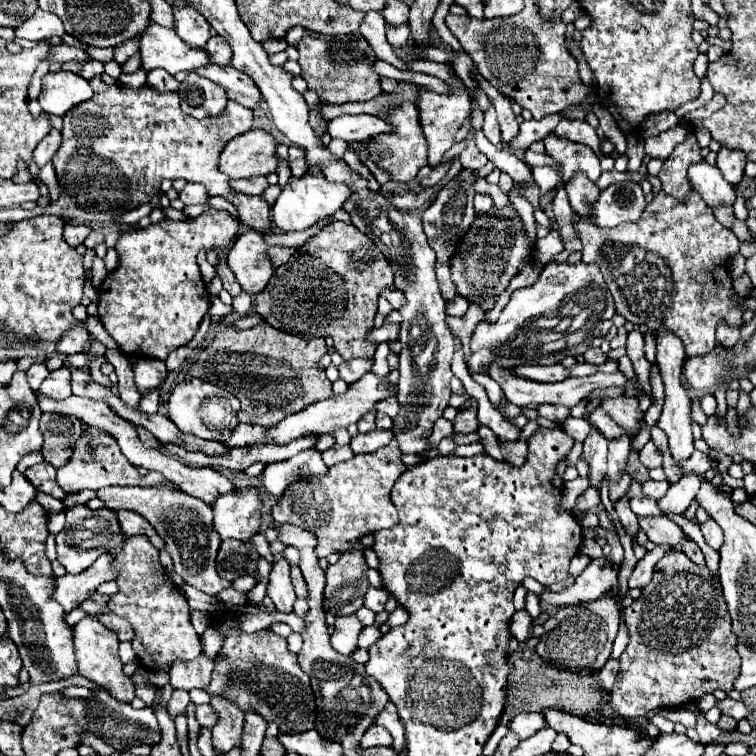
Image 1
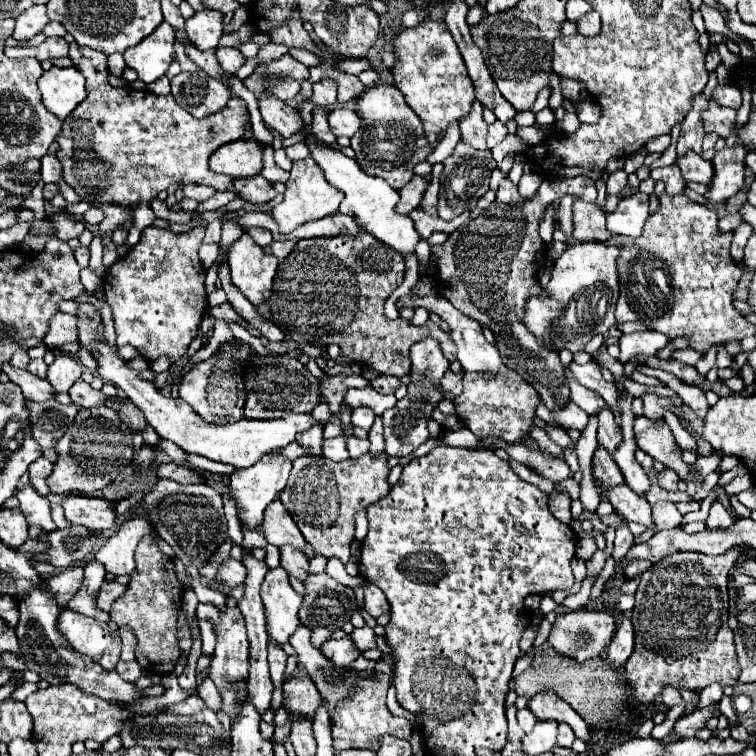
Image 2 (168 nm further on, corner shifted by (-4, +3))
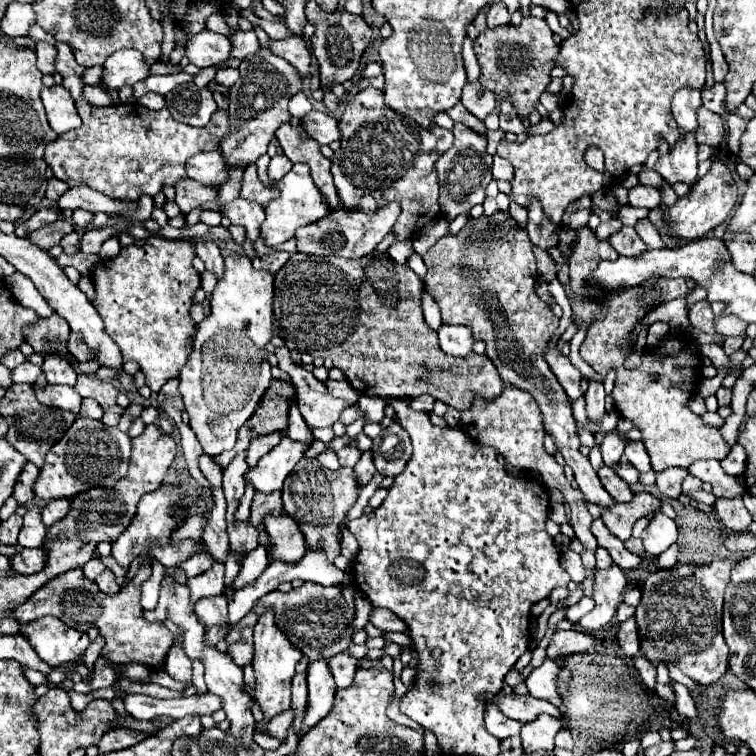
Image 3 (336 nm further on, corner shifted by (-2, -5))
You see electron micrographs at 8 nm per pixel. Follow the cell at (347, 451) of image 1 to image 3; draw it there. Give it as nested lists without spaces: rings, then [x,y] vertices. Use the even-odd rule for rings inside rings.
[[[324,449],[318,457],[316,457],[320,463],[322,463],[322,467],[326,467],[326,469],[338,469],[340,465],[338,465],[338,457],[336,457],[336,453],[334,453],[334,449]]]

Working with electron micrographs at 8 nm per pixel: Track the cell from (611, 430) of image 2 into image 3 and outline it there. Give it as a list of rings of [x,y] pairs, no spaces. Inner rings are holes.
[[[588,379],[588,391],[584,395],[586,399],[586,411],[588,411],[588,417],[592,421],[600,421],[604,417],[604,387],[602,383],[594,381],[594,379]]]

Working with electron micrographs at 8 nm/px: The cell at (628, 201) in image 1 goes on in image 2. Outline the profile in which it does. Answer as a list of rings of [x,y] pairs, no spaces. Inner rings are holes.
[[[638,191],[632,197],[620,199],[616,211],[606,213],[606,227],[610,233],[638,237],[648,219],[648,209],[650,209],[648,195]]]

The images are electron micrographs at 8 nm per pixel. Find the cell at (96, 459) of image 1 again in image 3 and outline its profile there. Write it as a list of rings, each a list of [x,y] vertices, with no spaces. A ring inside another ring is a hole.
[[[78,417],[72,427],[64,433],[64,437],[50,447],[44,465],[40,469],[40,475],[34,483],[34,495],[42,501],[52,501],[52,499],[70,499],[82,491],[88,491],[92,487],[112,487],[120,477],[126,475],[128,471],[128,461],[130,461],[130,437],[122,433],[118,427],[108,427],[102,421],[94,421],[88,417]]]

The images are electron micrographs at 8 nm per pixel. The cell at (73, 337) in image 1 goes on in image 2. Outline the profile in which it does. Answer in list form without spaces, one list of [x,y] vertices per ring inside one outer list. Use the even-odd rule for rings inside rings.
[[[58,313],[50,321],[50,329],[44,335],[46,347],[62,347],[66,343],[78,343],[78,317]]]

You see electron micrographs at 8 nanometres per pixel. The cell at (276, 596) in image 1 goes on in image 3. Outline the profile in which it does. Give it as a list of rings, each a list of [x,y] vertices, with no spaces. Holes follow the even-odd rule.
[[[266,611],[264,615],[260,615],[260,623],[254,629],[254,649],[256,649],[254,659],[252,659],[252,667],[254,667],[254,675],[256,675],[254,699],[258,701],[258,705],[264,713],[264,719],[256,721],[256,731],[266,733],[268,721],[290,707],[290,681],[294,677],[294,667],[296,667],[298,659],[302,657],[302,651],[292,649],[292,643],[288,641],[288,637],[274,625],[272,611]]]

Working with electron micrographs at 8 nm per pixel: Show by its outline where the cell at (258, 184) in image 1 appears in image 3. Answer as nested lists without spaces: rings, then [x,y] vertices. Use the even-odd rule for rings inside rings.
[[[234,199],[222,207],[222,217],[228,217],[232,225],[240,225],[246,229],[246,237],[256,241],[260,235],[260,225],[264,221],[264,209],[248,199]]]

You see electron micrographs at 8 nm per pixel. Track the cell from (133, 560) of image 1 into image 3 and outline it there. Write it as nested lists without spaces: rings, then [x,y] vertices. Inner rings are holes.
[[[144,565],[136,573],[136,577],[130,579],[130,583],[126,587],[122,587],[116,595],[106,595],[98,589],[98,585],[94,581],[90,581],[82,573],[80,567],[76,567],[72,571],[66,571],[64,575],[50,579],[44,587],[40,587],[34,595],[30,595],[30,599],[26,603],[22,603],[14,611],[14,615],[16,615],[18,623],[30,623],[38,617],[52,615],[52,617],[62,619],[68,627],[74,627],[78,631],[96,627],[100,637],[104,637],[104,641],[106,641],[100,657],[104,657],[116,665],[136,661],[146,667],[158,669],[164,663],[168,649],[172,647],[172,633],[166,629],[164,623],[148,623],[142,617],[140,587],[150,575],[152,575],[150,565]]]

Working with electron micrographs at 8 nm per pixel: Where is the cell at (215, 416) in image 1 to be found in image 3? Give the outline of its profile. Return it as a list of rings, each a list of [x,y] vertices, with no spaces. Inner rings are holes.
[[[226,257],[224,277],[208,297],[210,315],[196,325],[196,335],[190,339],[194,351],[178,373],[180,393],[190,417],[190,429],[196,433],[206,455],[220,455],[222,451],[230,451],[234,447],[238,429],[252,417],[256,403],[260,403],[260,395],[264,395],[270,387],[272,373],[270,363],[266,361],[268,351],[264,345],[268,345],[274,335],[273,298],[274,277],[268,271],[256,271],[248,257]]]

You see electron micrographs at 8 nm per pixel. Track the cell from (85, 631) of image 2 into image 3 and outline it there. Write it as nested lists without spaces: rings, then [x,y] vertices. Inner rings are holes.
[[[40,617],[20,627],[20,635],[26,637],[36,655],[50,667],[58,667],[78,655],[84,655],[90,645],[88,635],[64,625],[56,617]]]

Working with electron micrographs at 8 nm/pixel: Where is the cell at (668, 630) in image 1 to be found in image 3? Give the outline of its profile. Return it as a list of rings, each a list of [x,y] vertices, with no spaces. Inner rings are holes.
[[[718,559],[704,567],[678,565],[666,571],[654,571],[646,577],[642,587],[642,601],[636,609],[636,621],[640,631],[640,651],[650,663],[674,663],[696,683],[710,685],[728,671],[728,645],[722,637],[722,599],[724,589],[730,583],[730,571],[738,559]]]

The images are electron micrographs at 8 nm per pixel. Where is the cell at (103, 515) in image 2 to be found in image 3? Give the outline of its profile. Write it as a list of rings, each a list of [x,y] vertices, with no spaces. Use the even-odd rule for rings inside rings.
[[[54,499],[50,503],[46,503],[42,507],[42,521],[46,525],[52,525],[54,521],[60,521],[66,513],[68,513],[68,507],[70,507],[70,501],[68,499]]]

